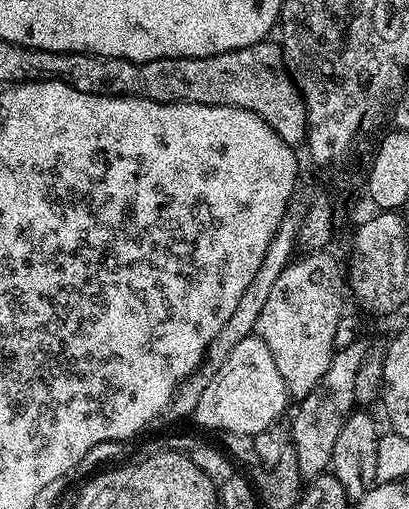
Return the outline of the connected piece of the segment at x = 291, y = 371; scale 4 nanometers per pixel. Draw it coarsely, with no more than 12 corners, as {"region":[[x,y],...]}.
{"region":[[291,259],[256,334],[298,402],[339,343],[343,265]]}

